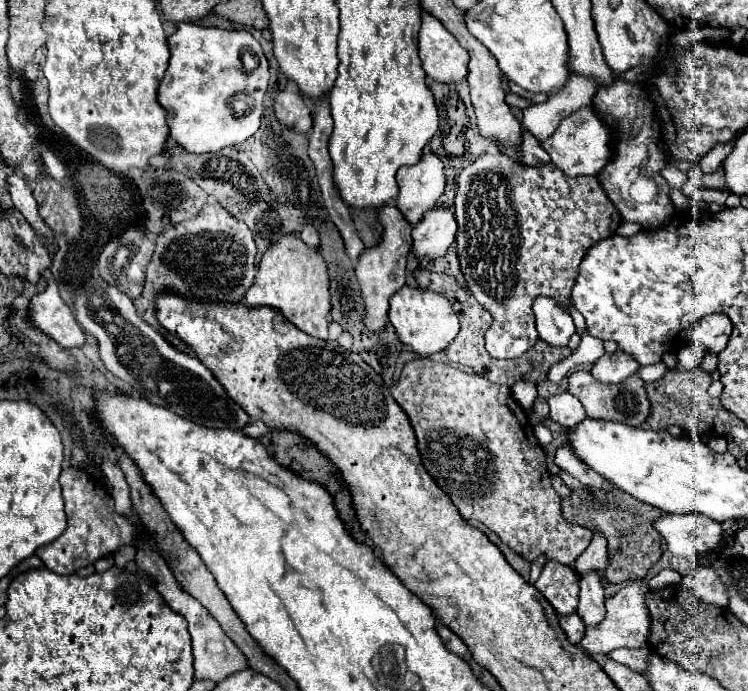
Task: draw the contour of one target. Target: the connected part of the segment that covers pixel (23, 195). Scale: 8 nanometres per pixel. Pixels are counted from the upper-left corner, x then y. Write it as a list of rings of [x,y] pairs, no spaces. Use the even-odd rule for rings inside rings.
[[[16,173],[8,175],[6,177],[6,183],[8,183],[8,193],[12,197],[12,203],[14,207],[28,219],[32,221],[32,227],[36,229],[36,233],[44,235],[44,237],[52,237],[52,231],[44,225],[44,221],[40,219],[38,215],[38,209],[36,209],[36,199],[32,197],[32,189],[28,187],[26,179],[20,179]]]

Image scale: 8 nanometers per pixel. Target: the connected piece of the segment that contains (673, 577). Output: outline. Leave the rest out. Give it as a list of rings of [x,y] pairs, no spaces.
[[[665,569],[649,580],[648,585],[650,590],[662,589],[670,585],[679,585],[681,578],[678,572],[671,569]]]

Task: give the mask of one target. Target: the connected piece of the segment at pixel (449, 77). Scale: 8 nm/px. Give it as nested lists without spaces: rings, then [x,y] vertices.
[[[422,15],[422,27],[418,35],[418,49],[422,69],[438,83],[460,83],[466,79],[470,55],[460,47],[456,37],[446,31],[432,15]]]

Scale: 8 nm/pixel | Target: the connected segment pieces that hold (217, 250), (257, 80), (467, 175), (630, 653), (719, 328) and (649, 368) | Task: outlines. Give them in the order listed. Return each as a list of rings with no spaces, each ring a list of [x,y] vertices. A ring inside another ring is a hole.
[[[210,201],[190,221],[174,225],[158,235],[156,251],[146,271],[146,285],[136,301],[140,317],[152,325],[172,347],[188,351],[188,345],[168,333],[156,319],[156,295],[170,291],[184,299],[206,303],[240,303],[256,275],[256,243],[244,221],[232,217],[220,203]]]
[[[178,23],[174,35],[168,37],[170,45],[170,65],[158,89],[160,105],[166,105],[170,137],[176,139],[190,153],[216,153],[224,147],[242,145],[250,139],[262,119],[262,103],[268,89],[268,61],[260,43],[250,31],[244,29],[220,29],[220,27],[200,27],[196,23]],[[242,55],[252,55],[252,73],[246,71]]]
[[[504,153],[480,155],[458,175],[456,183],[458,193],[454,209],[458,223],[456,253],[460,259],[460,271],[466,279],[468,291],[494,319],[486,331],[486,351],[494,359],[516,359],[538,341],[536,317],[532,311],[536,297],[552,297],[558,307],[568,313],[568,307],[572,305],[570,289],[582,257],[598,241],[616,235],[622,217],[608,199],[598,177],[568,177],[552,163],[530,167],[516,163]]]
[[[614,649],[612,653],[608,653],[608,657],[612,661],[618,661],[622,665],[628,665],[630,669],[638,671],[638,673],[644,673],[644,661],[648,657],[650,649]]]
[[[712,313],[694,323],[690,331],[692,339],[698,339],[708,351],[720,353],[732,333],[732,321],[728,319],[726,313]]]
[[[660,361],[660,363],[654,363],[654,365],[644,365],[636,373],[640,375],[640,379],[644,383],[652,383],[652,381],[658,381],[666,371],[668,371],[668,367]]]

